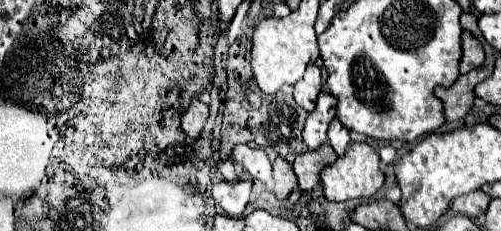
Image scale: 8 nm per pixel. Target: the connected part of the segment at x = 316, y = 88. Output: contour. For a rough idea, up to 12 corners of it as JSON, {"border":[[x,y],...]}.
{"border":[[310,65],[294,85],[296,103],[314,111],[322,91],[320,69]]}

